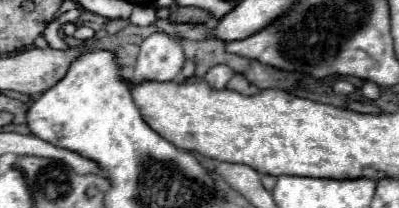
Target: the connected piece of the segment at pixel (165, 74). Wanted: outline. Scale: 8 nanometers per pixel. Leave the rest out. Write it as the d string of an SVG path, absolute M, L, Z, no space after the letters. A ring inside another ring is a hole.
M153 33L141 43L131 83L141 85L145 81L177 81L183 63L185 55L179 43L165 33Z

